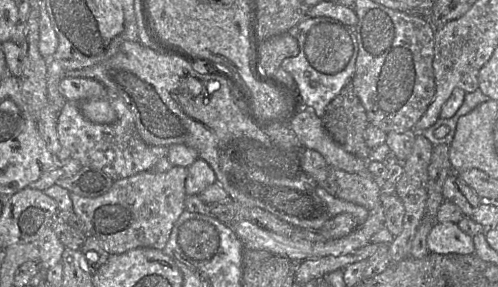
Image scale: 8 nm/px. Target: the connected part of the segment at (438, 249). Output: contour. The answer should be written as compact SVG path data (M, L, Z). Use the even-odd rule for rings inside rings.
M434 222L427 237L428 250L438 254L473 254L473 237L464 233L456 223Z

